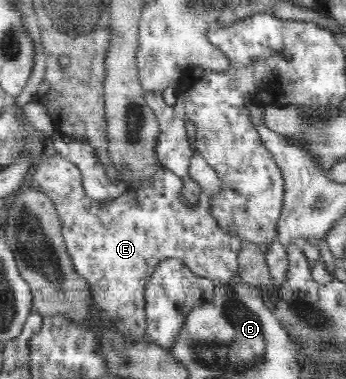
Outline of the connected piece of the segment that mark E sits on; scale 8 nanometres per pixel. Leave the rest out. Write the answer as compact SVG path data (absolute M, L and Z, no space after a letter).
M50 150L39 164L33 166L27 180L27 186L36 186L53 201L73 268L90 286L92 308L100 312L104 320L114 322L114 328L124 336L125 340L130 338L132 342L137 342L147 338L145 289L149 277L161 261L177 259L193 274L226 284L238 274L239 250L245 240L225 234L209 214L209 201L221 190L219 175L196 152L190 159L189 177L201 187L201 194L193 206L187 205L181 199L181 186L183 186L181 179L176 179L174 173L165 168L157 170L151 181L137 186L136 189L127 189L121 196L109 199L109 202L104 202L104 199L89 200L81 183L79 167Z

